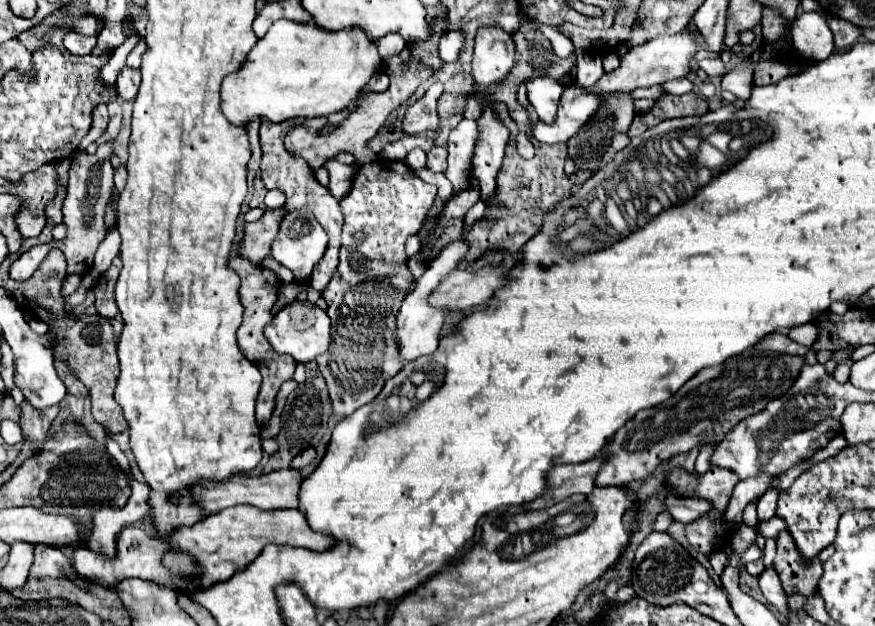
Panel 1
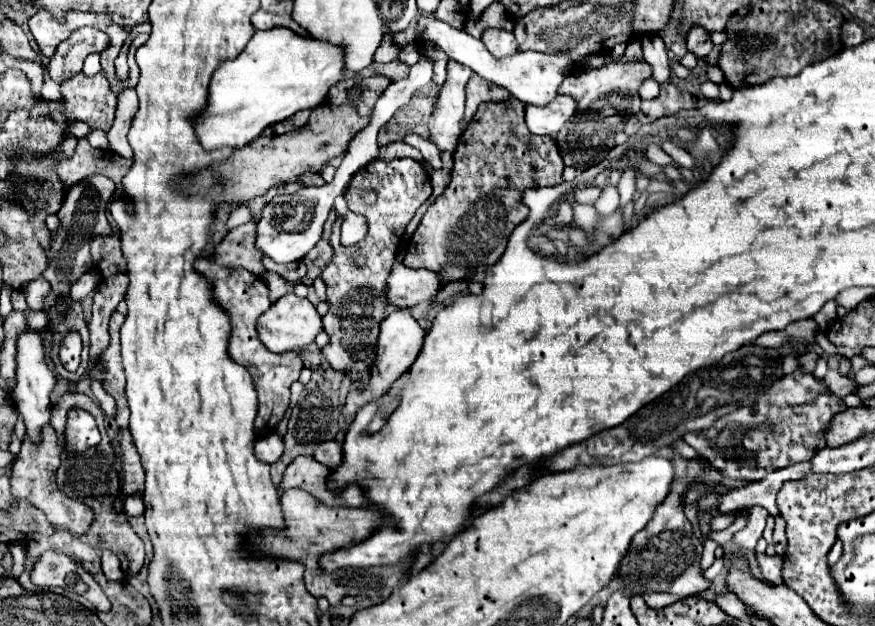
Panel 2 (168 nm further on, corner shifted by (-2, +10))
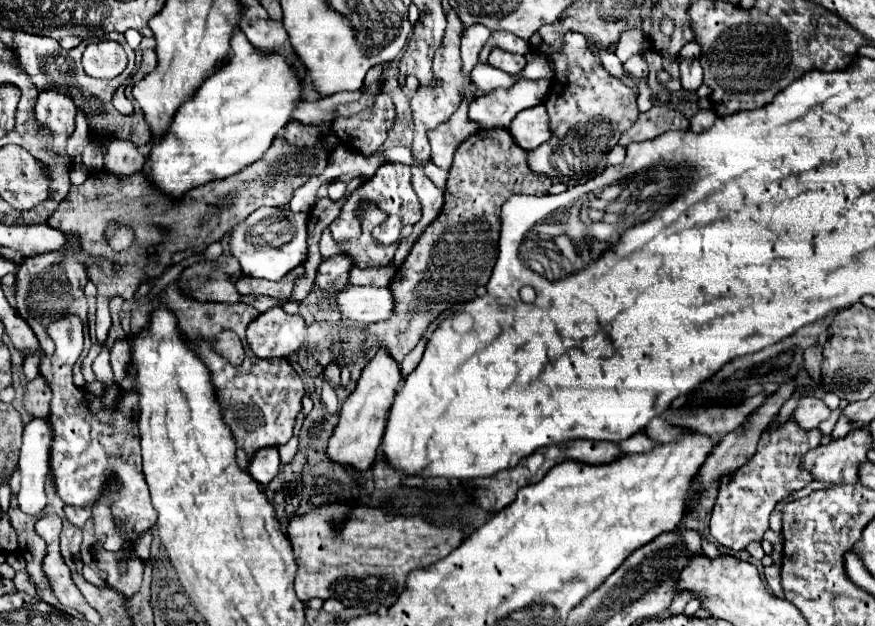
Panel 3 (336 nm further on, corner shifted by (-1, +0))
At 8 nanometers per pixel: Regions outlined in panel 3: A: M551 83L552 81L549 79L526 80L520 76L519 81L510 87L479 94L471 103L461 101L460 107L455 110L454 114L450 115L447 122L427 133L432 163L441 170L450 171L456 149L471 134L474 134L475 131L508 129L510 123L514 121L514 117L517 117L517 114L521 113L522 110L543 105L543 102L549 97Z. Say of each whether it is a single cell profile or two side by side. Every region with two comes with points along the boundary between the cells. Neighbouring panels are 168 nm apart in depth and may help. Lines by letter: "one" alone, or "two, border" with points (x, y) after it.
A: two, border (469, 103), (466, 111), (467, 118), (477, 130)

